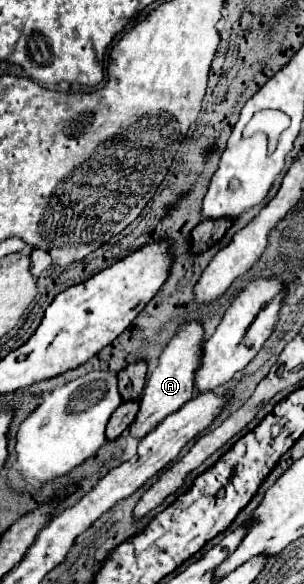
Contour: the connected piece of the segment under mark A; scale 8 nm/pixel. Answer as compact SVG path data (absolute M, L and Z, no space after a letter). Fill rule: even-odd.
M188 321L184 323L178 333L168 341L168 345L164 347L160 359L158 359L158 367L152 371L144 391L142 391L142 399L140 399L140 411L136 421L130 425L130 433L132 437L142 439L148 431L152 431L164 417L168 417L170 413L178 411L186 401L192 399L192 387L194 387L194 375L196 369L202 363L202 347L204 347L204 329L200 321Z

